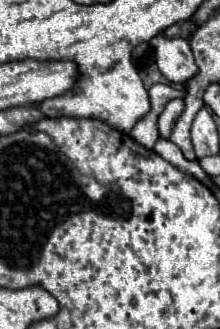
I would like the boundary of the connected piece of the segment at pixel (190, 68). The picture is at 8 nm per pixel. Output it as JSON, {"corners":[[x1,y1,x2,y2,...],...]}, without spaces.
{"corners":[[157,35,149,43,155,51,155,63,159,71,171,81,185,85,189,79,193,79,199,73,199,67,195,63,195,57,191,53,187,39,165,39,163,35]]}

